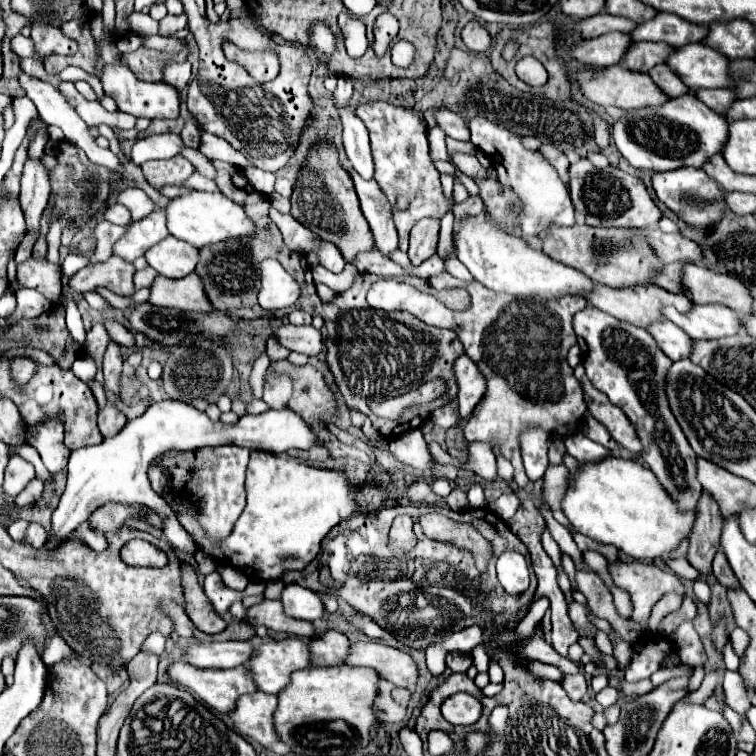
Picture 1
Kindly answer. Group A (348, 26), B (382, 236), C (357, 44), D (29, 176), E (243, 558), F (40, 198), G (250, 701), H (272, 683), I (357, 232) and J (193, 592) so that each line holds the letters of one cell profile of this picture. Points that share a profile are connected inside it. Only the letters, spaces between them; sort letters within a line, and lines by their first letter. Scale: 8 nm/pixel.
A C
B
D F
E
G
H
I
J

